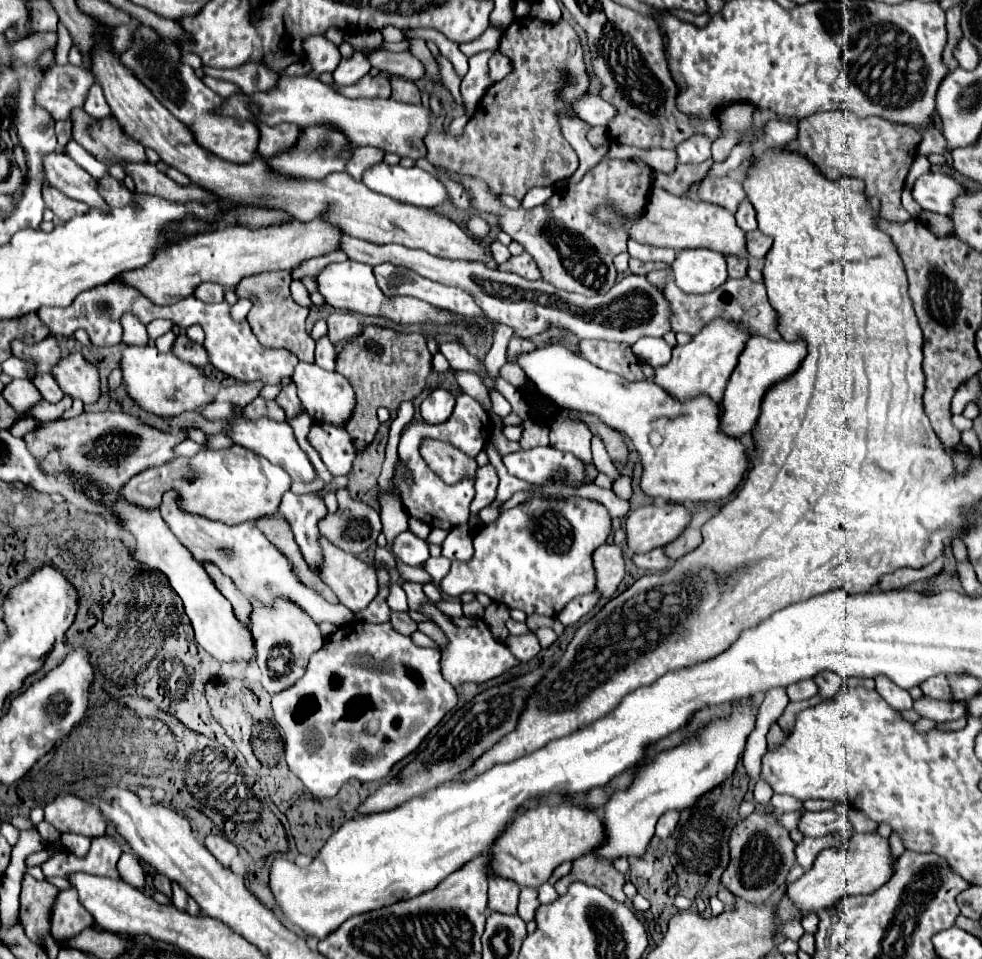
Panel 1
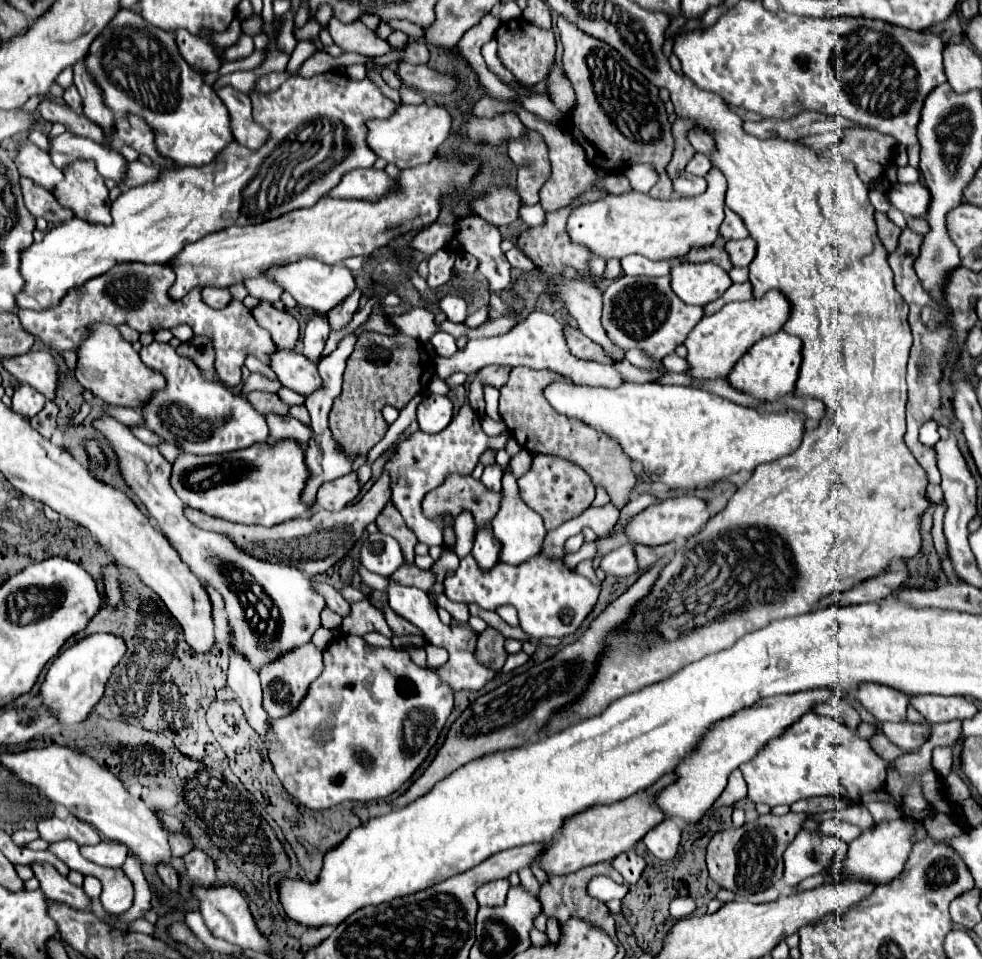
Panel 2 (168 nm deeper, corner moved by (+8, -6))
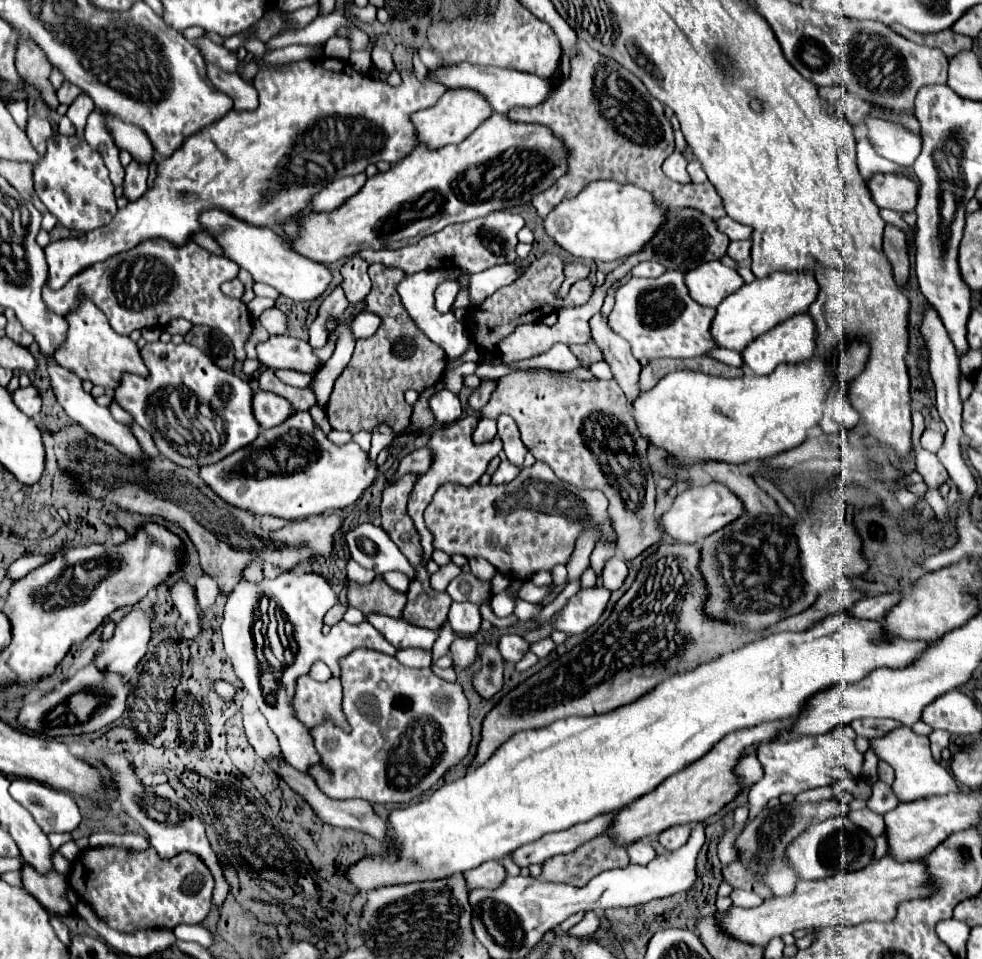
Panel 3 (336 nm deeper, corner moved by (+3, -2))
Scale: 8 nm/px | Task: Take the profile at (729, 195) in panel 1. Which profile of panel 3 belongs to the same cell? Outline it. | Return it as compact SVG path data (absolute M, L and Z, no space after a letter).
M677 150L665 160L663 170L665 170L665 174L669 174L669 178L673 178L673 180L677 180L677 182L681 182L681 184L689 184L689 182L691 182L691 176L689 176L689 172L687 172L687 160L685 160L685 156L683 156L681 152L677 152Z

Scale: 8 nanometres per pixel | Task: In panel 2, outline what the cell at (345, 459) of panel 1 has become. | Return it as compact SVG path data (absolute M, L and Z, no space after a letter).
M268 414L266 416L266 424L270 428L270 438L272 440L280 440L280 438L294 438L298 440L302 446L308 444L312 430L308 426L304 426L302 422L298 422L292 416L276 416L276 414Z

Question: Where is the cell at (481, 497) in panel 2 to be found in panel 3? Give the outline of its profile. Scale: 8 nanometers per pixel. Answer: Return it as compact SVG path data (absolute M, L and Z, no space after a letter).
M535 462L529 468L521 468L519 476L509 484L443 484L429 506L425 508L425 524L433 532L433 546L447 554L463 554L463 556L481 556L489 560L497 570L507 574L509 578L529 578L537 570L551 570L557 564L567 564L569 554L575 548L577 536L589 528L589 524L603 524L601 536L615 538L611 528L611 520L607 516L607 498L599 490L581 490L571 484L559 480L553 470L545 462Z

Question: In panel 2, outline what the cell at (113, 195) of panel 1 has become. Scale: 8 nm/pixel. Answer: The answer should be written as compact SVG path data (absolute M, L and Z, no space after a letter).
M76 160L62 168L64 180L56 184L52 194L60 206L72 210L72 214L80 220L88 220L90 224L110 225L111 200L104 178L96 172L92 160Z

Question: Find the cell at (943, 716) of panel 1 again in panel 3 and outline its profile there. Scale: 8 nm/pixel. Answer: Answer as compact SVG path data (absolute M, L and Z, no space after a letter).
M897 728L891 730L887 736L871 740L871 748L875 754L889 762L895 768L895 782L893 782L893 792L899 798L899 802L913 802L917 798L933 796L933 794L951 794L951 792L961 792L955 778L933 760L931 748L929 748L929 738L915 734L911 728Z

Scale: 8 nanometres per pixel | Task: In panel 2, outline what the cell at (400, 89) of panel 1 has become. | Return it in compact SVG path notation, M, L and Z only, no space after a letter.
M384 66L382 70L380 70L380 74L382 74L382 78L384 78L384 82L390 86L390 88L394 88L394 90L398 90L400 86L402 86L402 82L400 82L400 78L396 76L396 72L390 68L390 66Z

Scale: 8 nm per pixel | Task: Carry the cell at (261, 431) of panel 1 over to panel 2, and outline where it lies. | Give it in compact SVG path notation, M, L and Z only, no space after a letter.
M152 342L142 346L140 358L167 381L166 388L152 392L144 408L140 408L146 428L158 434L164 442L192 454L224 454L248 448L254 442L264 442L268 438L264 416L248 404L246 396L234 394L218 380L206 380L200 370L194 372L194 362L178 356L170 344Z

